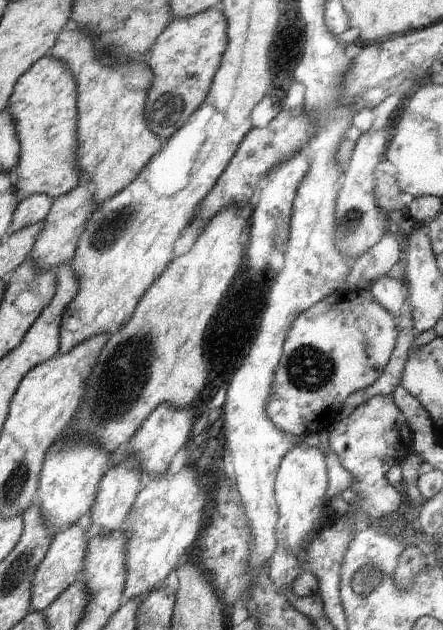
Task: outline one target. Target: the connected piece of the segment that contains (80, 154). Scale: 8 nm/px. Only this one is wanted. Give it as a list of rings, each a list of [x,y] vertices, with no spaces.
[[[68,24],[58,35],[48,56],[59,59],[61,63],[65,62],[69,73],[73,75],[77,83],[77,115],[79,115],[77,117],[77,145],[79,145],[77,147],[77,167],[83,173],[82,182],[87,183],[94,191],[95,205],[98,206],[102,201],[121,193],[141,173],[149,159],[157,151],[161,151],[165,141],[151,133],[151,129],[147,127],[145,115],[143,115],[147,93],[153,81],[151,67],[144,59],[125,61],[125,63],[117,63],[115,67],[107,67],[99,61],[93,41],[95,39],[89,31],[81,33],[79,29]]]

